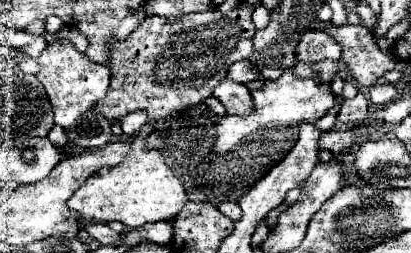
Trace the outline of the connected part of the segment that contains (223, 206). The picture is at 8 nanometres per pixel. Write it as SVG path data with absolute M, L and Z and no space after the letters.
M223 201L223 203L219 203L217 209L219 209L221 213L225 213L231 221L237 221L237 219L241 217L241 209L239 209L239 205L237 205L237 203L231 203L231 201Z

